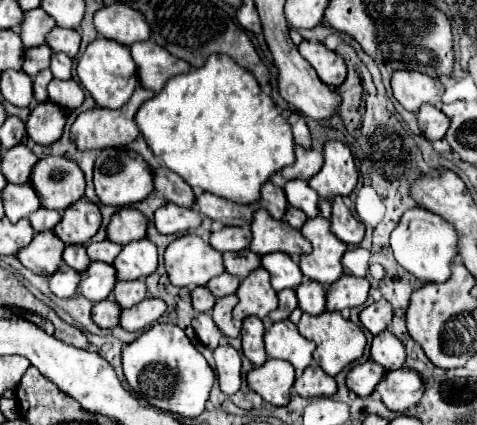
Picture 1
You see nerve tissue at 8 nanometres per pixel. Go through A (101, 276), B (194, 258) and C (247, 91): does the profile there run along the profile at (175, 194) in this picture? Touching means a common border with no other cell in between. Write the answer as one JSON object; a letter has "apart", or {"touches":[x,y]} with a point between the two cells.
{"A":"apart","B":"apart","C":{"touches":[178,174]}}

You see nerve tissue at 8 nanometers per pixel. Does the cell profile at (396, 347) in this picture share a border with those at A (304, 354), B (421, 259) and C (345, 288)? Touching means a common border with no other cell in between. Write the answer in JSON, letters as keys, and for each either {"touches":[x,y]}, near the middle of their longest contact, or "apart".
{"A":"apart","B":"apart","C":"apart"}

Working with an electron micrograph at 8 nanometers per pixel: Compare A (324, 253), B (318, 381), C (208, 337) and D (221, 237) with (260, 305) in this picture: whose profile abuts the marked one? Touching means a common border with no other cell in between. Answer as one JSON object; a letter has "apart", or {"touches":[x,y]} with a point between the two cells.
{"A":"apart","B":"apart","C":"apart","D":"apart"}

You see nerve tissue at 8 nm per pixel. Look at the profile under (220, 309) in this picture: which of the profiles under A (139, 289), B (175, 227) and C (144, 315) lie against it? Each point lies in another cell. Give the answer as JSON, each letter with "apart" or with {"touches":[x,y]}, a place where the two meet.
{"A":"apart","B":"apart","C":"apart"}

